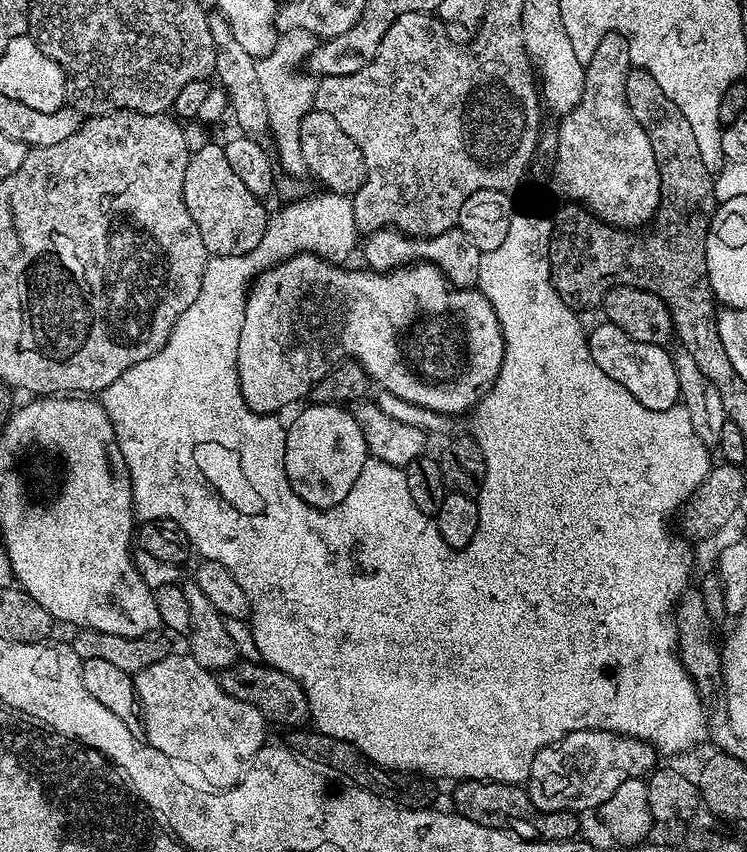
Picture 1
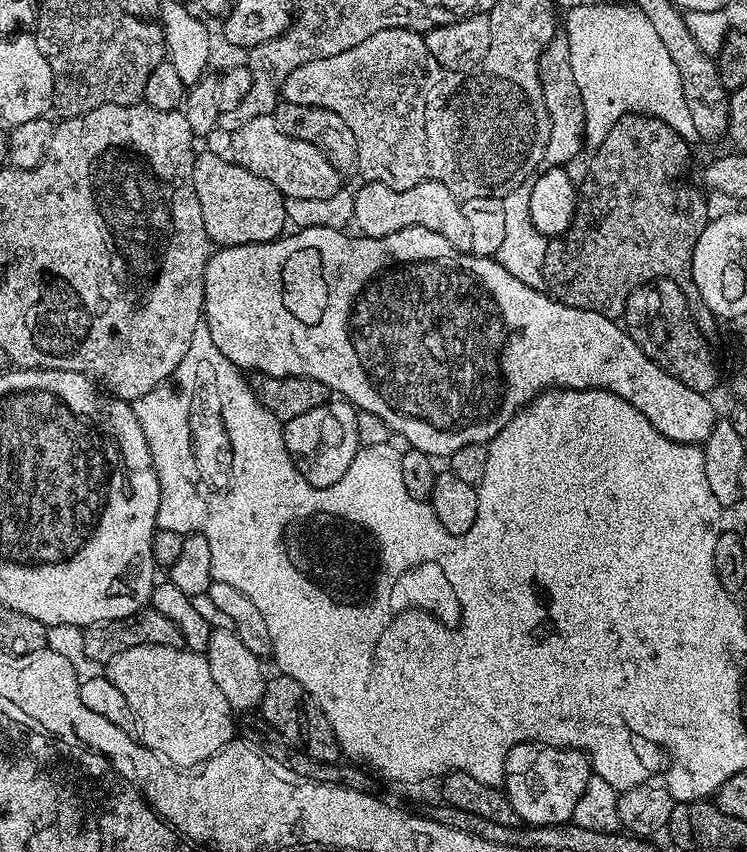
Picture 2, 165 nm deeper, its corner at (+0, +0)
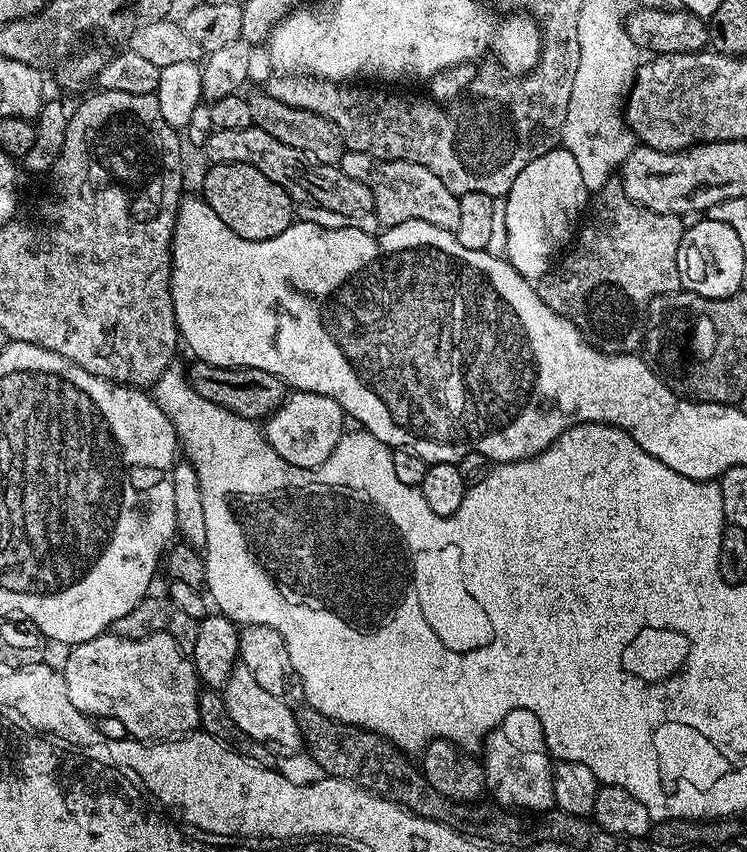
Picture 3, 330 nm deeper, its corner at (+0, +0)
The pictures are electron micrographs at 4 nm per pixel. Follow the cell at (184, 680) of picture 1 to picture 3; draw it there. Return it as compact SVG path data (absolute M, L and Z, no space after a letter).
M105 634L90 642L82 642L71 649L64 660L62 675L70 702L85 716L118 718L126 726L129 737L141 742L163 742L180 738L201 727L200 693L202 681L196 665L178 646L170 634L154 634L141 640L127 640L115 634Z

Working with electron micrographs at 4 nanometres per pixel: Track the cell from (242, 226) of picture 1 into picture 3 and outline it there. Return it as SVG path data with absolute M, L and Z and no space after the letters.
M212 164L209 169L204 176L202 198L234 234L247 240L269 240L294 222L291 194L278 182L270 182L262 170L254 170L249 164Z

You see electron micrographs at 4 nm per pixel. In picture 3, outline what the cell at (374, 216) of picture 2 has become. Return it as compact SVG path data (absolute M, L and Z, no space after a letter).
M344 151L340 169L354 182L362 182L370 190L372 206L378 222L384 228L393 228L407 220L430 222L439 228L454 230L458 226L460 197L455 196L426 166L409 160L377 160L365 152Z

